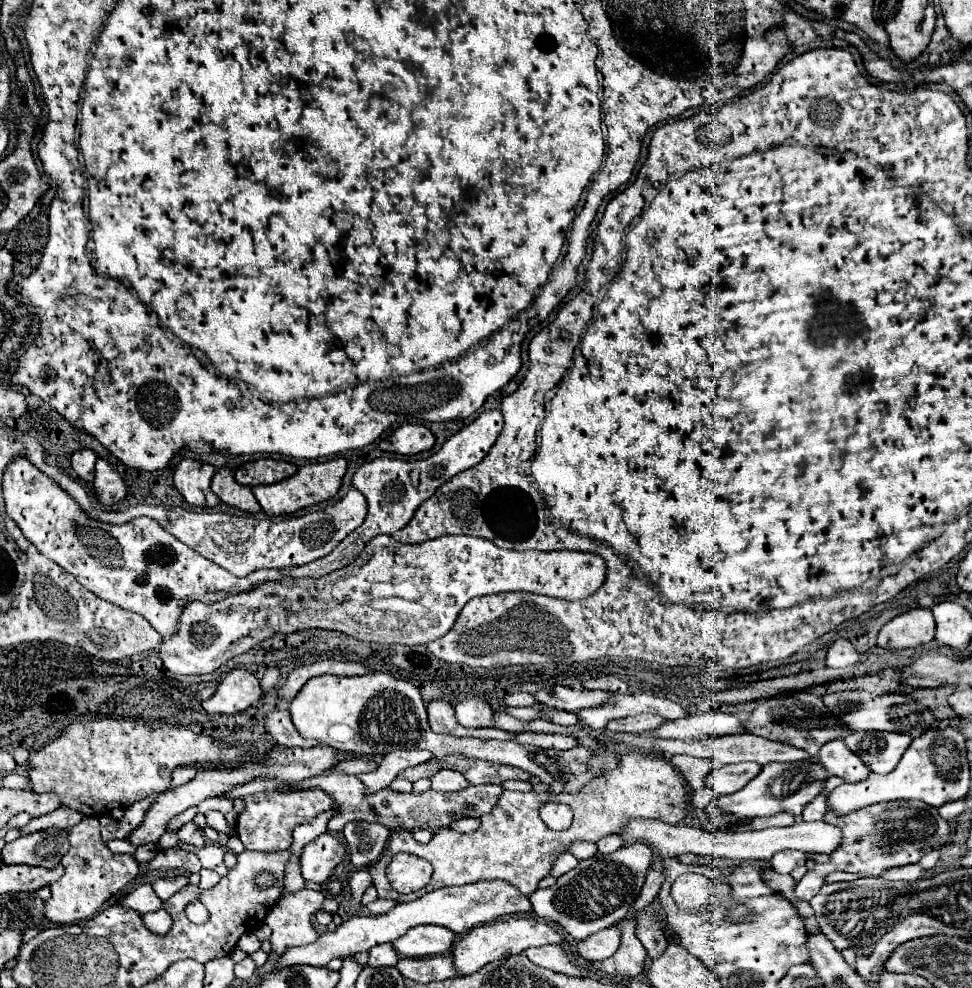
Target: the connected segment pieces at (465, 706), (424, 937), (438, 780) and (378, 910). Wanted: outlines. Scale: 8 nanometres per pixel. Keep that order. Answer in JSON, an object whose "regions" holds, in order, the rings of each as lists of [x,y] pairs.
{"regions":[[[[479,698],[461,700],[455,706],[455,716],[465,728],[491,728],[493,726],[493,708]]],[[[417,926],[411,928],[407,934],[397,938],[393,942],[393,948],[407,958],[423,958],[423,956],[435,956],[435,954],[445,954],[453,942],[455,942],[455,932],[443,926]]],[[[439,770],[431,778],[431,790],[437,790],[437,792],[453,792],[453,790],[463,790],[467,786],[469,782],[457,770]]],[[[379,898],[379,900],[371,902],[371,904],[367,906],[367,908],[369,908],[369,911],[372,914],[377,915],[388,912],[389,910],[391,910],[391,908],[393,908],[393,906],[395,906],[395,902],[393,902],[393,900],[381,900],[381,898]]]]}

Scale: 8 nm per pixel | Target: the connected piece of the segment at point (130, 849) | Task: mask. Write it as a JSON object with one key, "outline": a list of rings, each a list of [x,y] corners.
{"outline":[[[109,840],[107,846],[111,852],[119,852],[119,854],[133,854],[137,850],[131,842],[125,842],[125,840]]]}

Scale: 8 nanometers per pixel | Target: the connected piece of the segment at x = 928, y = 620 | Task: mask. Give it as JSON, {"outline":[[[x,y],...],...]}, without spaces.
{"outline":[[[915,608],[893,620],[889,620],[881,632],[877,646],[889,650],[917,648],[935,638],[935,620],[931,610]]]}

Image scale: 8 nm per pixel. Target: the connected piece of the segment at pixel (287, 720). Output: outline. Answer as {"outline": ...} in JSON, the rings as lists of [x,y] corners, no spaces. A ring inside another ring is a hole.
{"outline":[[[275,710],[267,716],[265,722],[267,732],[277,740],[279,746],[301,746],[301,748],[311,748],[317,746],[317,740],[305,740],[293,726],[291,716],[287,710]]]}

